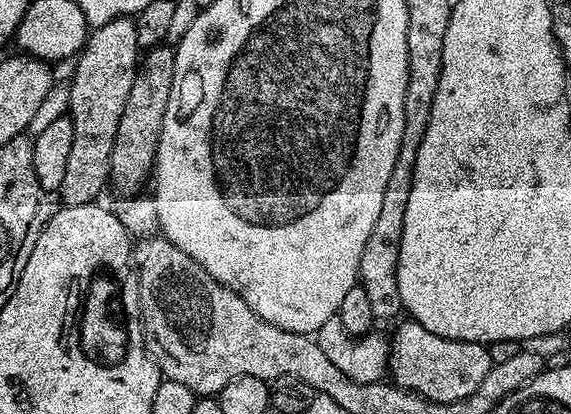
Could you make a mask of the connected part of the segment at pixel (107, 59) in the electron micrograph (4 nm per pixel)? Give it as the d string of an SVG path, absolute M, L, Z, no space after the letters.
M117 17L112 19L112 23L97 26L87 36L86 44L74 63L74 78L68 81L72 151L68 151L64 183L60 183L56 193L62 196L62 205L93 205L101 198L98 196L102 188L110 181L110 160L116 127L120 127L120 115L124 115L124 103L128 103L128 91L132 91L132 79L137 75L140 64L133 17Z

